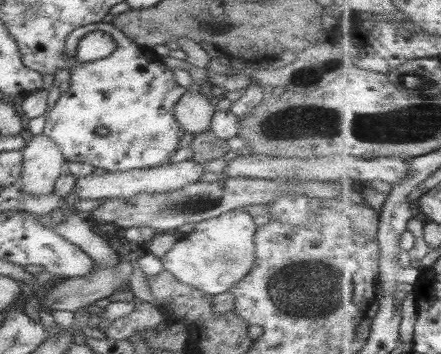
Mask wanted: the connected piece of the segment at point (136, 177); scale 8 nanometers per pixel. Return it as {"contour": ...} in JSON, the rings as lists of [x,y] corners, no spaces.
{"contour":[[[194,159],[185,160],[174,164],[156,167],[136,169],[132,171],[120,171],[106,173],[104,175],[86,175],[78,177],[75,184],[75,192],[82,199],[82,206],[87,200],[98,200],[98,198],[132,198],[143,192],[170,192],[188,186],[193,182],[199,182],[205,174],[202,163],[194,162]]]}

